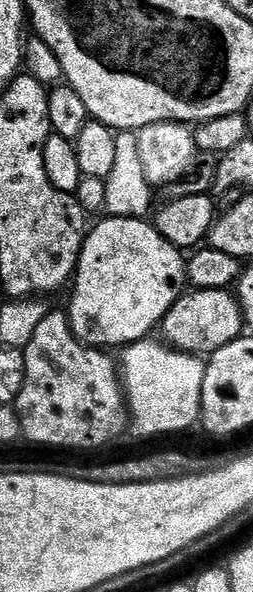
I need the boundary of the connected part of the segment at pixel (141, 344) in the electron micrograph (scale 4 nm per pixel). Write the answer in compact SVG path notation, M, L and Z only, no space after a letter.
M138 340L136 344L126 345L121 352L121 375L123 390L127 393L129 428L139 436L171 436L174 432L183 432L190 424L200 423L203 411L201 390L205 378L204 361L156 340Z

